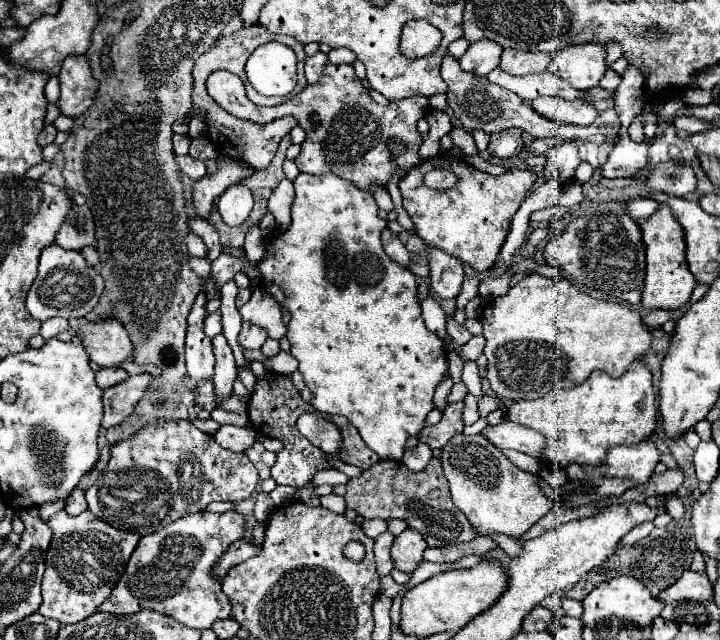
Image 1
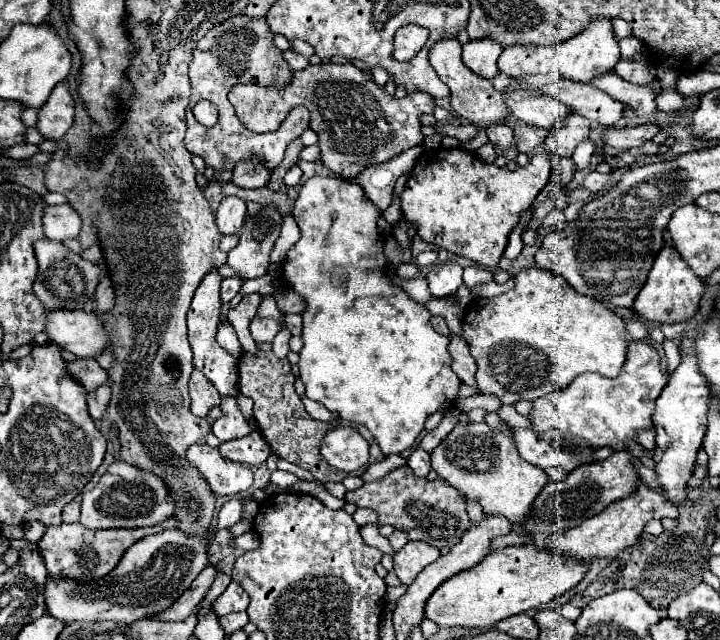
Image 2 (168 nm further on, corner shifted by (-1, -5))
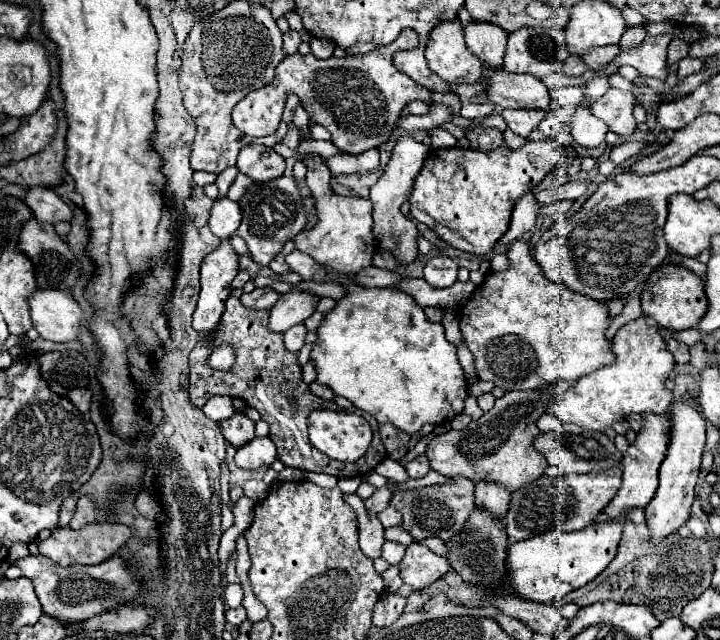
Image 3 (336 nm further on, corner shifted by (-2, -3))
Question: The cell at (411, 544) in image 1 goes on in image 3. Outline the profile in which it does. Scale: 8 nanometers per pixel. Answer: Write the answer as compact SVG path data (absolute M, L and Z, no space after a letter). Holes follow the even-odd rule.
M417 541L407 547L405 557L399 563L399 569L403 583L411 585L413 589L425 589L451 571L445 557L435 555Z

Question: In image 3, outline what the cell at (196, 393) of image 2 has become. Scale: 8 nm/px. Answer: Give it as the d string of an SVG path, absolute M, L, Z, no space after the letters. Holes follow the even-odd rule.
M229 297L227 299L227 305L225 305L225 311L223 311L223 317L219 321L219 329L215 329L215 333L211 337L199 337L195 349L189 353L189 367L191 367L191 373L189 373L189 395L191 395L191 403L195 407L203 407L205 401L213 395L229 395L229 397L237 397L237 399L243 399L249 407L257 409L261 413L261 419L269 423L269 437L271 441L277 445L277 459L287 465L287 467L297 467L297 469L303 469L303 471L317 471L317 473L329 473L329 475L335 475L335 477L355 477L355 475L367 475L371 469L375 469L377 463L381 463L385 459L385 447L381 443L381 437L377 431L373 431L373 457L363 457L355 463L337 463L337 461L329 461L327 455L319 453L311 443L309 443L309 437L307 437L307 417L313 409L337 409L337 405L333 401L325 401L317 395L313 395L309 391L309 385L303 381L303 371L301 371L301 365L297 363L297 353L291 353L285 349L283 345L283 333L271 333L267 329L267 317L269 317L269 311L255 311L255 309L247 309L241 305L241 301L237 297ZM215 341L223 341L227 345L231 345L235 349L235 365L227 371L227 373L221 373L219 369L211 369L211 365L207 365L207 357L211 355L211 345L215 345ZM289 397L297 397L297 405L289 403Z

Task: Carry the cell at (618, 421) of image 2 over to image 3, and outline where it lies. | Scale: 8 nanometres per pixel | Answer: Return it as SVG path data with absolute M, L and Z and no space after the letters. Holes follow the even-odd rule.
M645 317L629 321L617 331L611 347L621 347L621 355L617 355L611 365L581 377L571 389L557 395L549 407L551 413L555 413L565 423L603 431L615 421L627 419L629 413L663 413L669 409L673 393L665 389L665 381L675 367L675 357L669 353L659 327L649 325Z

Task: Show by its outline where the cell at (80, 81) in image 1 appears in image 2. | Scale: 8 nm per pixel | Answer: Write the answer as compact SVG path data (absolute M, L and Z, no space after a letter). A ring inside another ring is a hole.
M68 81L58 83L50 93L50 99L42 105L38 117L38 129L46 139L60 139L74 121L74 99L68 91Z

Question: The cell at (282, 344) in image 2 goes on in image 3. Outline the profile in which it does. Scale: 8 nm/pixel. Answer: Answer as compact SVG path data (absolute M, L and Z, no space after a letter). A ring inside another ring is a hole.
M299 323L299 325L291 327L291 329L287 329L283 335L285 335L285 347L287 347L289 351L299 351L299 349L305 345L307 329L305 329L303 323Z

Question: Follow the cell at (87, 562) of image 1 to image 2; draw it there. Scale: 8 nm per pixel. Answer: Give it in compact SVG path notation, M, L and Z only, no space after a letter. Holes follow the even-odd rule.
M174 519L164 521L158 527L150 529L106 529L106 531L90 531L88 527L82 527L82 523L60 523L58 527L48 527L46 535L38 543L40 553L44 557L46 569L50 571L52 579L78 579L78 581L94 581L100 577L106 577L110 571L114 571L116 563L120 563L122 555L128 547L132 547L136 541L150 533L158 533L164 529L172 529L178 523Z

